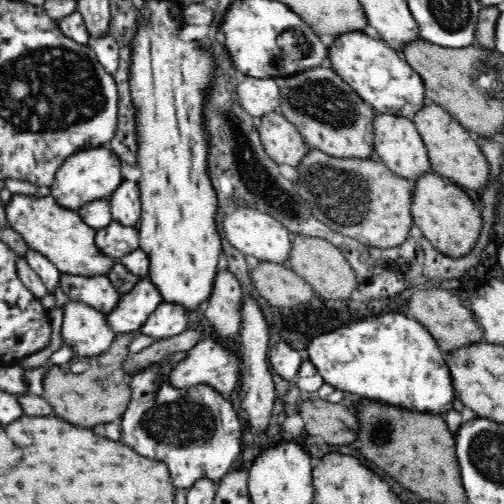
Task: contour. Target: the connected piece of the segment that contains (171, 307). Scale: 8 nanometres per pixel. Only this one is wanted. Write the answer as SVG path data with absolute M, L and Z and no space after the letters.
M162 302L141 326L140 332L158 341L169 339L188 329L189 312L182 305Z

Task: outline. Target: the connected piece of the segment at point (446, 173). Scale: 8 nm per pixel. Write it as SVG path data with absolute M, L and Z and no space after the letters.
M433 103L425 104L416 112L412 122L426 145L432 171L438 173L440 177L450 179L460 188L468 188L477 193L485 188L490 172L488 161L475 141L474 135L456 121L447 110Z

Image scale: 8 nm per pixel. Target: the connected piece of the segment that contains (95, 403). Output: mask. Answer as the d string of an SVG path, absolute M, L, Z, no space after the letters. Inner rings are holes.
M138 331L132 333L118 333L110 348L95 357L74 356L67 363L52 365L47 368L47 373L43 376L43 393L41 395L54 409L54 412L76 424L76 426L86 426L92 428L96 424L119 422L124 411L127 409L130 400L130 392L118 390L118 384L122 380L127 380L126 371L122 369L124 358L129 356L128 346L134 340ZM75 362L88 362L88 368L81 374L74 374L70 371L70 366Z

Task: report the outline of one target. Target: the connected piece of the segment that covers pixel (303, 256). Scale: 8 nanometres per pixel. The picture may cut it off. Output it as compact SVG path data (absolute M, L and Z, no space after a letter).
M300 232L291 233L292 249L287 264L299 274L314 290L330 302L346 300L356 290L356 275L352 265L342 252L322 238L304 236Z

